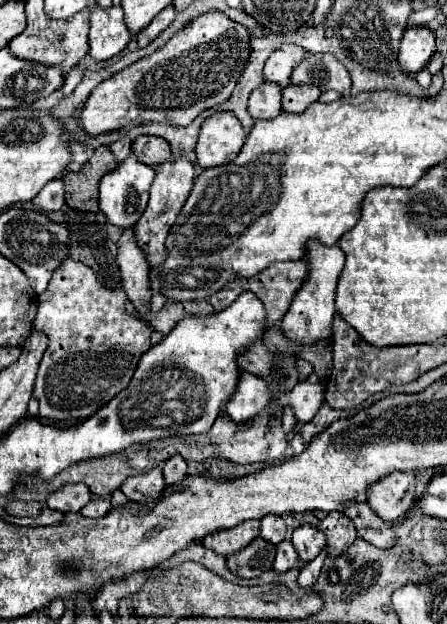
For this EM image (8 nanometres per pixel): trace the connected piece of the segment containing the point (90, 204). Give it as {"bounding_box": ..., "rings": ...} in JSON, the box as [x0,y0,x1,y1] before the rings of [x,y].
{"bounding_box":[65,145,117,211],"rings":[[[107,145],[95,149],[93,157],[77,171],[67,173],[65,181],[65,203],[79,211],[99,211],[97,207],[97,183],[99,179],[117,167],[115,155]]]}

